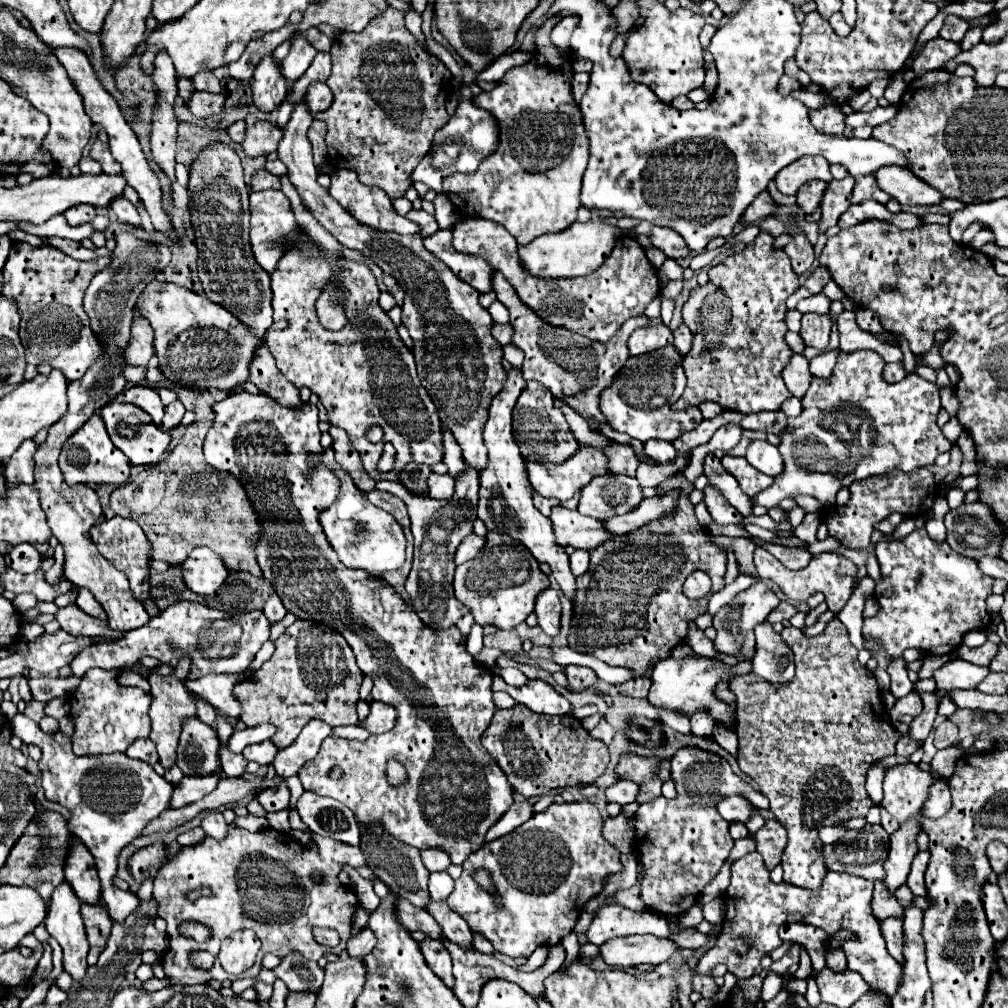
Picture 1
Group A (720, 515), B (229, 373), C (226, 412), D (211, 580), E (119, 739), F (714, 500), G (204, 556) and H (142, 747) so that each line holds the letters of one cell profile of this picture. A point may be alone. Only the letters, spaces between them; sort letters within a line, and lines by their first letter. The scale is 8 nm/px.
A F
B
C
D G
E
H

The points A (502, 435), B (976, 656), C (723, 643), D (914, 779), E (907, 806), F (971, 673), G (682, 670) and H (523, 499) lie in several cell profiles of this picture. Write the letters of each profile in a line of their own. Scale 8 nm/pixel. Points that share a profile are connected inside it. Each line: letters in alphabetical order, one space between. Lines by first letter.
A H
B
C
D E
F
G

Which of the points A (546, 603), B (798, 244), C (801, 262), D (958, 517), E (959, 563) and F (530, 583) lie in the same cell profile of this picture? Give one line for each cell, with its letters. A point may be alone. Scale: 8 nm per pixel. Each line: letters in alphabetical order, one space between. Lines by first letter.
A
B C
D
E
F

